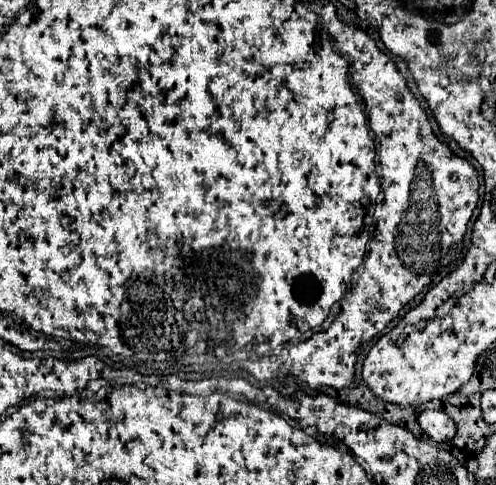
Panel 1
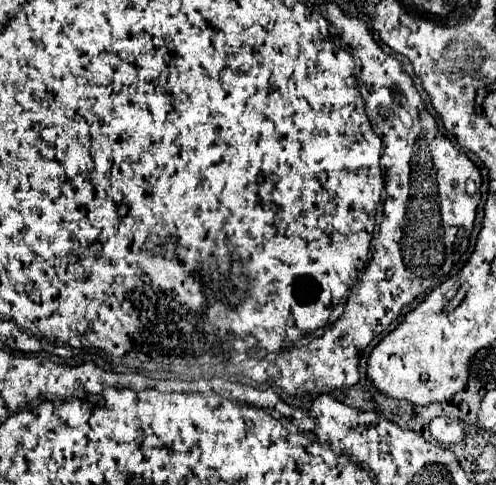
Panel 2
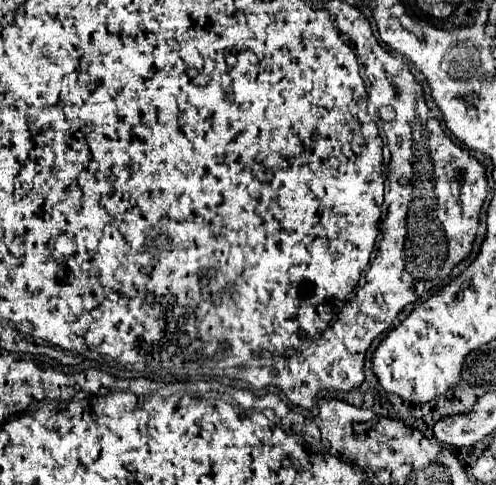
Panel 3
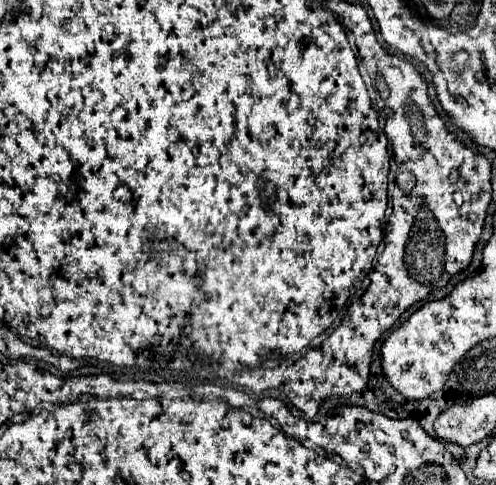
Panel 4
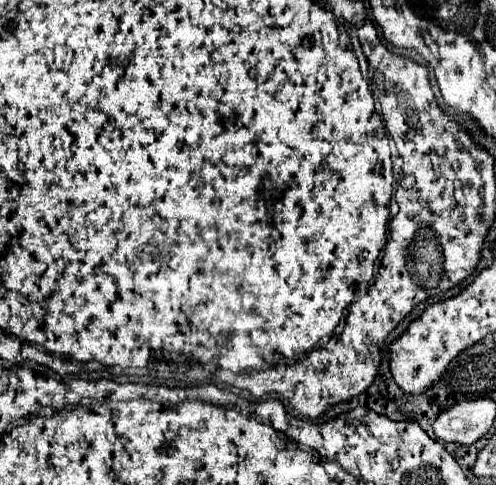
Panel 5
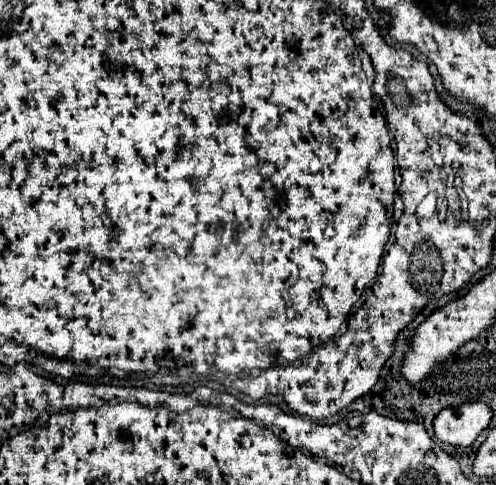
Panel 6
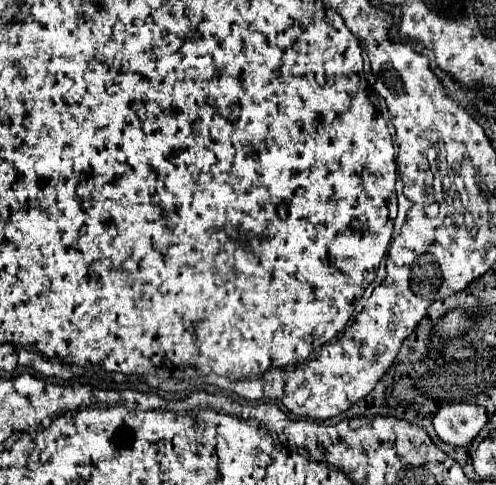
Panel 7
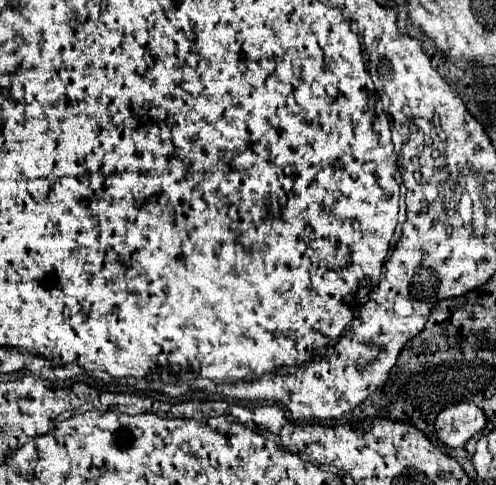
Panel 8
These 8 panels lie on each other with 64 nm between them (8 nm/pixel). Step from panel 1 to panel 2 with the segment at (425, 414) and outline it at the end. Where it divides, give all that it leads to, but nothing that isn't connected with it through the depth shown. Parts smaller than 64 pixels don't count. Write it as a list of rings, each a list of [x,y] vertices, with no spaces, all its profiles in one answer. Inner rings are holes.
[[[438,416],[430,420],[428,428],[430,428],[432,438],[444,446],[458,442],[464,436],[464,424],[460,420],[450,420],[446,416]]]

